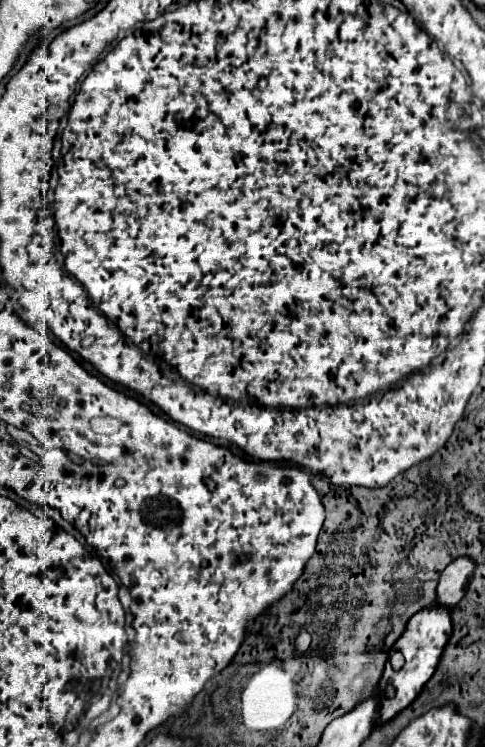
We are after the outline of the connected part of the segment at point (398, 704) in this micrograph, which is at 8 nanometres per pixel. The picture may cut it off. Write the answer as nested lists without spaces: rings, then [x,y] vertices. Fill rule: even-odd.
[[[433,603],[429,609],[421,609],[421,611],[417,611],[409,619],[405,633],[397,639],[397,643],[391,649],[391,653],[395,653],[395,651],[401,651],[403,653],[405,665],[401,669],[393,669],[391,663],[387,661],[385,671],[383,671],[383,677],[379,681],[379,685],[381,685],[381,711],[379,711],[377,723],[383,723],[383,721],[393,719],[401,709],[405,709],[417,697],[417,693],[421,691],[421,687],[425,685],[425,681],[429,681],[429,677],[433,675],[433,671],[437,667],[437,661],[441,659],[443,647],[449,641],[449,633],[453,633],[451,609],[445,609],[443,605]],[[389,683],[395,689],[395,697],[385,697],[385,693],[383,693]]]

